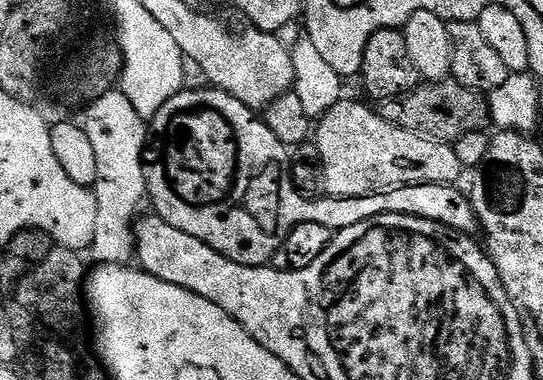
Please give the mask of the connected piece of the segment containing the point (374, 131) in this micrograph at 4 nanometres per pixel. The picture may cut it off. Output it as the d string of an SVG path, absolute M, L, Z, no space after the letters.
M342 99L337 104L332 105L329 110L325 112L324 117L320 118L318 127L315 129L315 141L317 137L317 153L321 156L319 160L319 168L321 170L321 180L323 182L323 189L328 196L339 197L365 197L369 193L379 193L397 188L399 185L448 185L456 182L456 177L463 173L463 166L459 163L459 159L455 155L452 144L444 141L433 141L429 137L423 137L420 133L412 133L406 129L395 127L391 123L387 123L384 116L380 112L372 113L365 105L360 105L357 101L348 101Z

